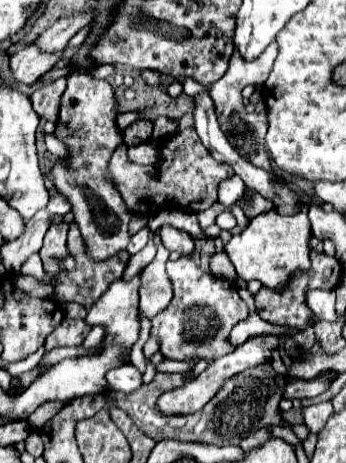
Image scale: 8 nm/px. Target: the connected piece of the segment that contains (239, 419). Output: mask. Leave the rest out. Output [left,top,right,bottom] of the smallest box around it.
[105,363,309,445]

